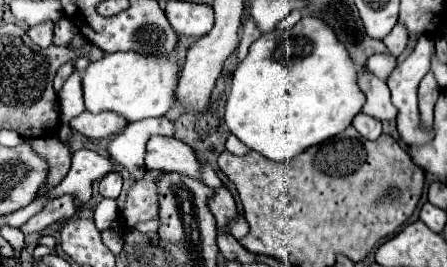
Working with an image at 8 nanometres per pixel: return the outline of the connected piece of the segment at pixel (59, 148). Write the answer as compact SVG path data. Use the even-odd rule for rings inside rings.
M49 135L49 137L33 137L33 139L29 139L29 145L49 165L47 179L37 191L37 199L39 199L39 197L47 195L49 189L53 189L55 185L59 185L63 181L63 177L67 175L67 171L71 167L71 153L69 153L69 147L65 143L61 143L53 135Z

